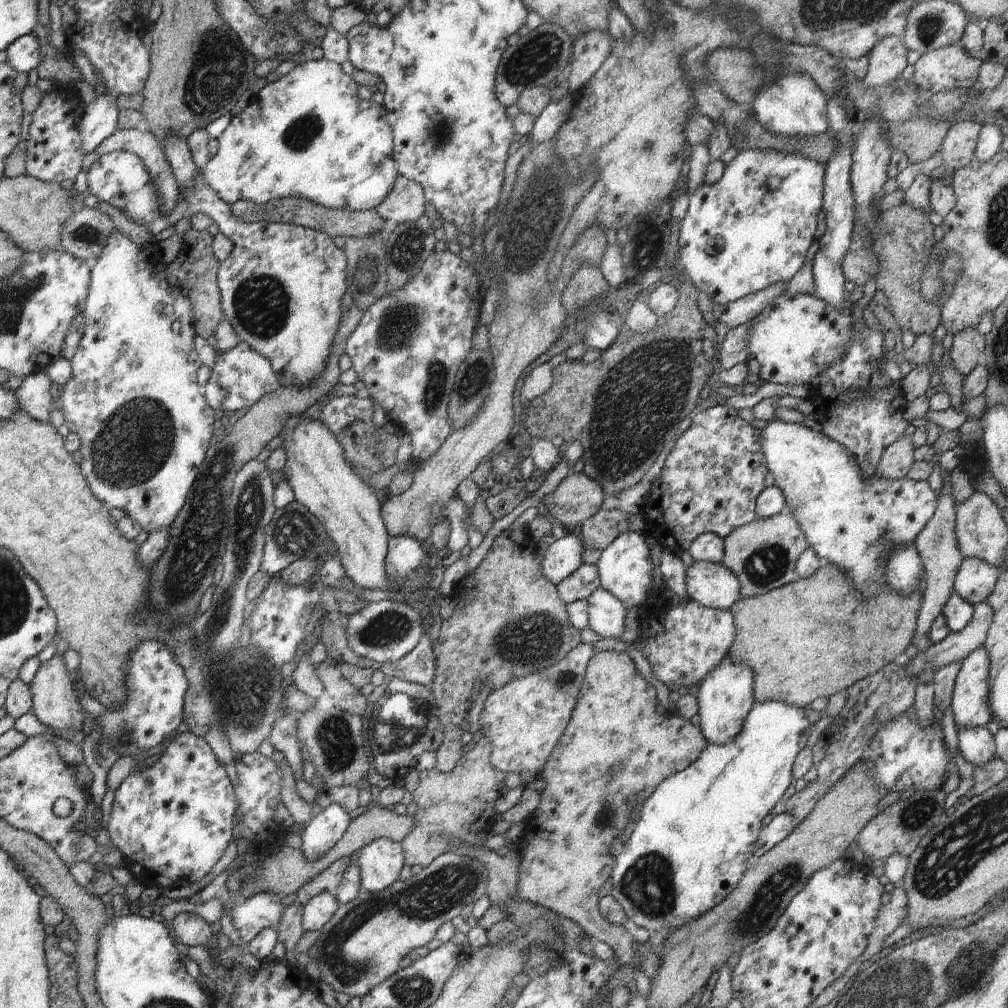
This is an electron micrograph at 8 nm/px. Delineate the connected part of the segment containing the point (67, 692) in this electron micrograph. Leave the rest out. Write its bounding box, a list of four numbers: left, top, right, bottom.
[31,655,83,731]

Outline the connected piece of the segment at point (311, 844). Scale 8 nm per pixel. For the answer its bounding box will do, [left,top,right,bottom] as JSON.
[301,803,355,861]

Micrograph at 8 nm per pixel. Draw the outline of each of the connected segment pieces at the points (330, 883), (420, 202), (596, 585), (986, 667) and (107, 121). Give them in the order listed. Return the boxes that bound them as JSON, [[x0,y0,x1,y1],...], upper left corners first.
[[294,856,355,904],[374,173,426,224],[557,563,601,603],[951,646,994,728],[81,92,120,154]]

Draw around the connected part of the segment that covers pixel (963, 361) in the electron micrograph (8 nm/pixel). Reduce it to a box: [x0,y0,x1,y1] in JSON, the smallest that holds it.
[950,327,985,376]

